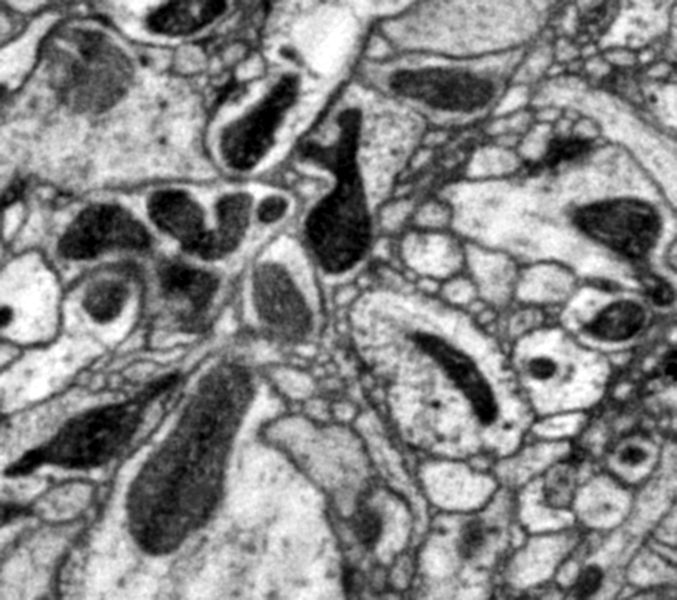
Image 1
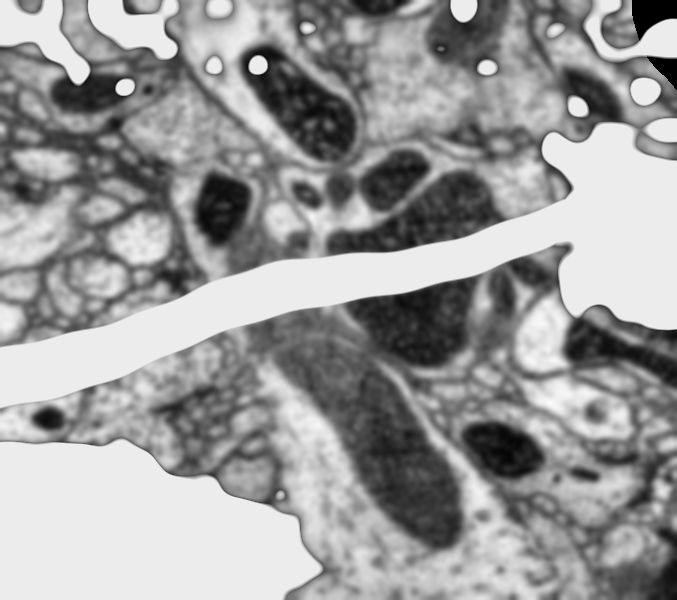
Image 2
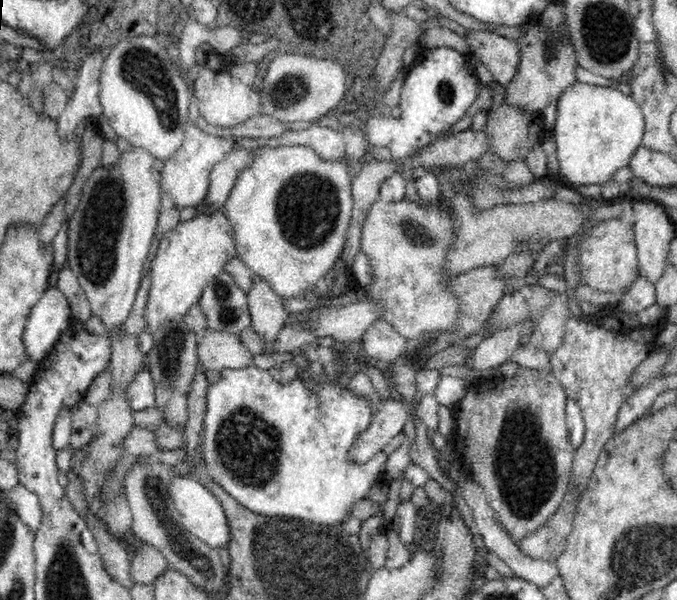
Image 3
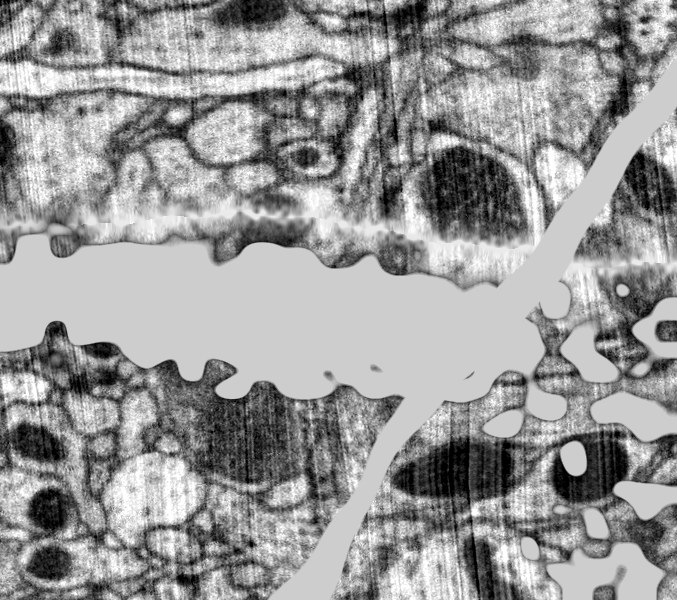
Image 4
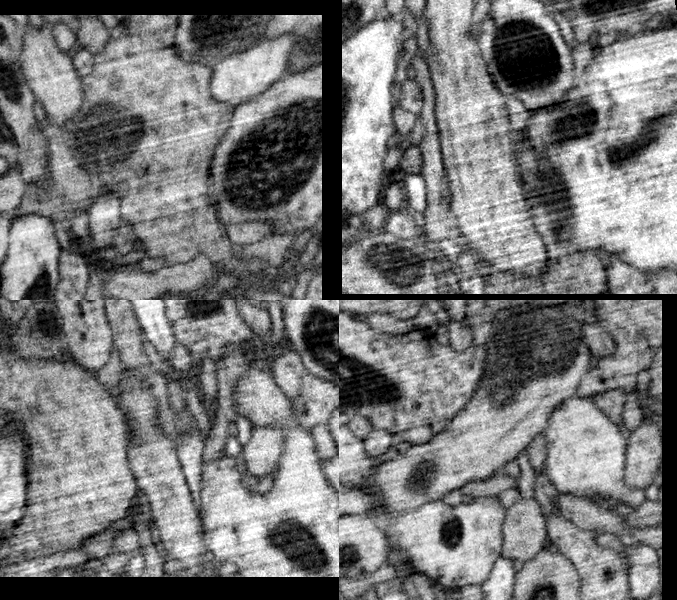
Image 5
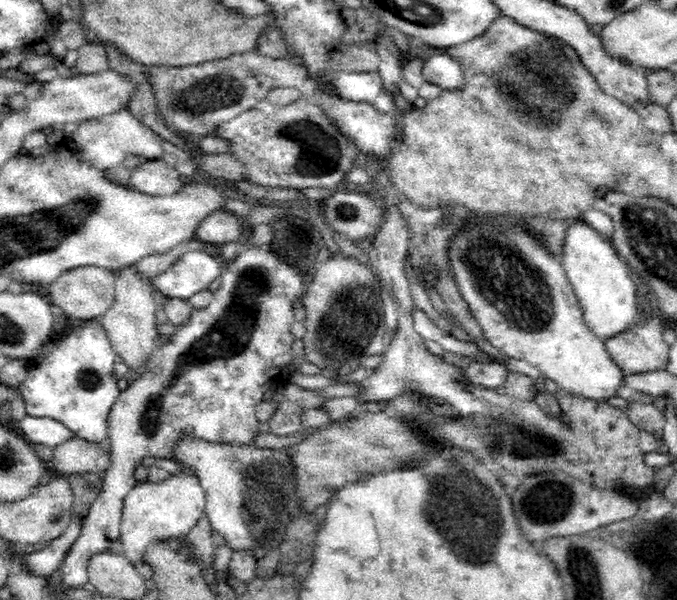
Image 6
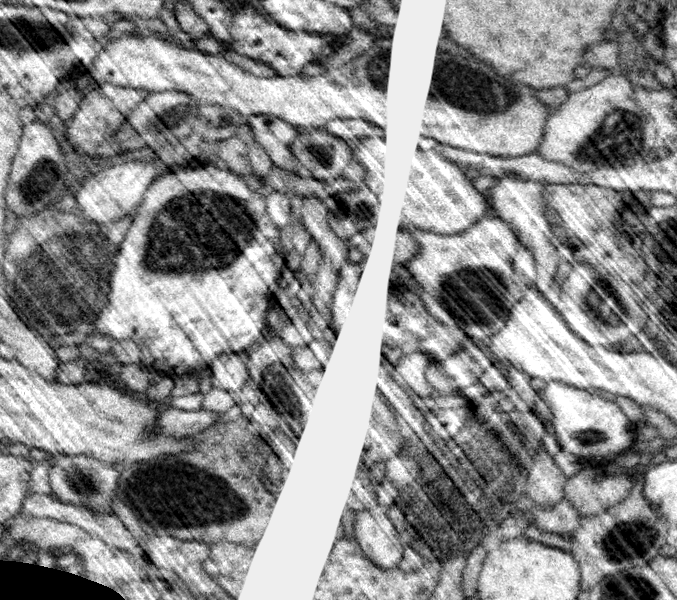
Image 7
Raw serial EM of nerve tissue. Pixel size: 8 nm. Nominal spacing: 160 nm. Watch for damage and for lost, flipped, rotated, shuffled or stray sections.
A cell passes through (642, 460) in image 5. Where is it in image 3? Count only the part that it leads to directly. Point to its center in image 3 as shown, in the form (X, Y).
(654, 232)

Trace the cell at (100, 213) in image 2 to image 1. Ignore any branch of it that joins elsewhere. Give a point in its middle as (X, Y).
(432, 216)

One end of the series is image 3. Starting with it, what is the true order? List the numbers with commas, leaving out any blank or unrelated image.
3, 7, 4, 5, 6, 1, 2

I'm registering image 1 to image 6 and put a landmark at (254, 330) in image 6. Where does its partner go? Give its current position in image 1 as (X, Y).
(378, 324)

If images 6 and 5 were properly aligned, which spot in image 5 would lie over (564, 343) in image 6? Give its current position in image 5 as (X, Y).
(364, 57)

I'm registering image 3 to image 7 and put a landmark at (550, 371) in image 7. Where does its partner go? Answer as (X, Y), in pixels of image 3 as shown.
(375, 134)

